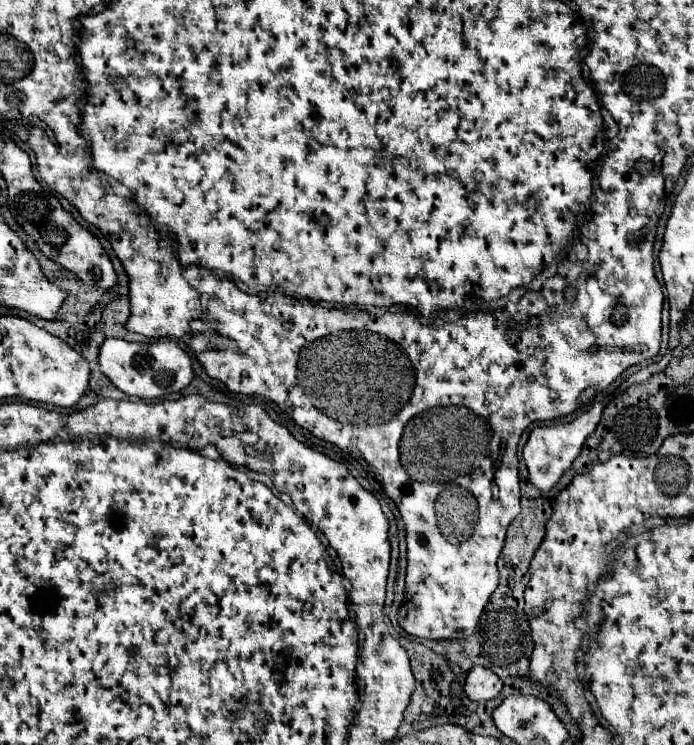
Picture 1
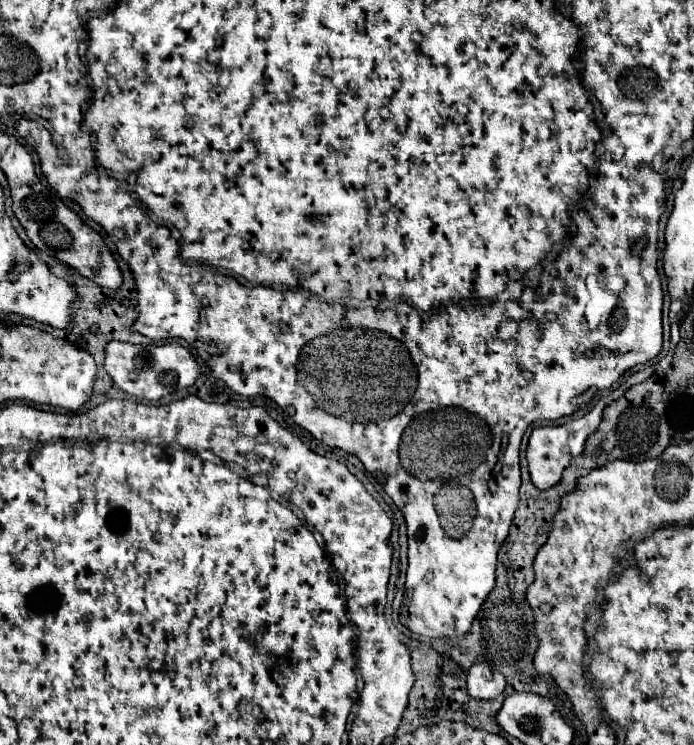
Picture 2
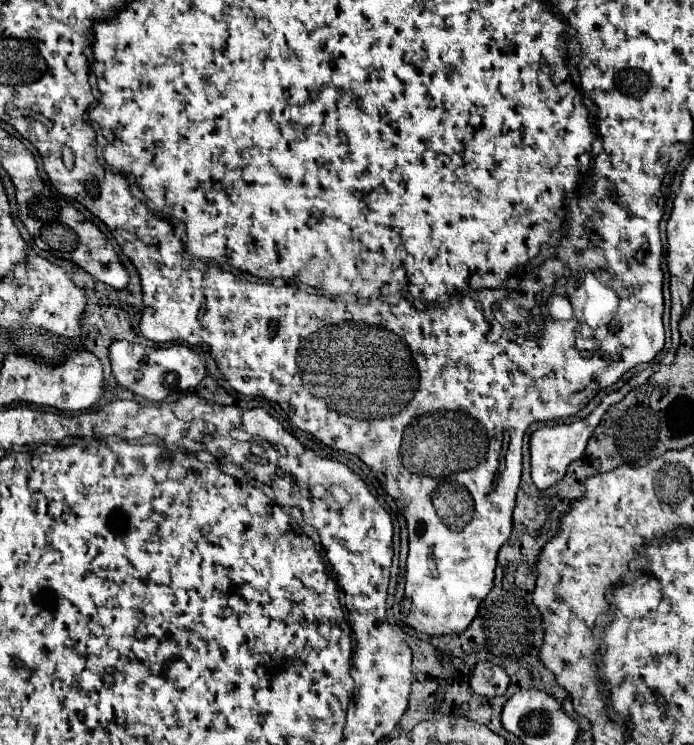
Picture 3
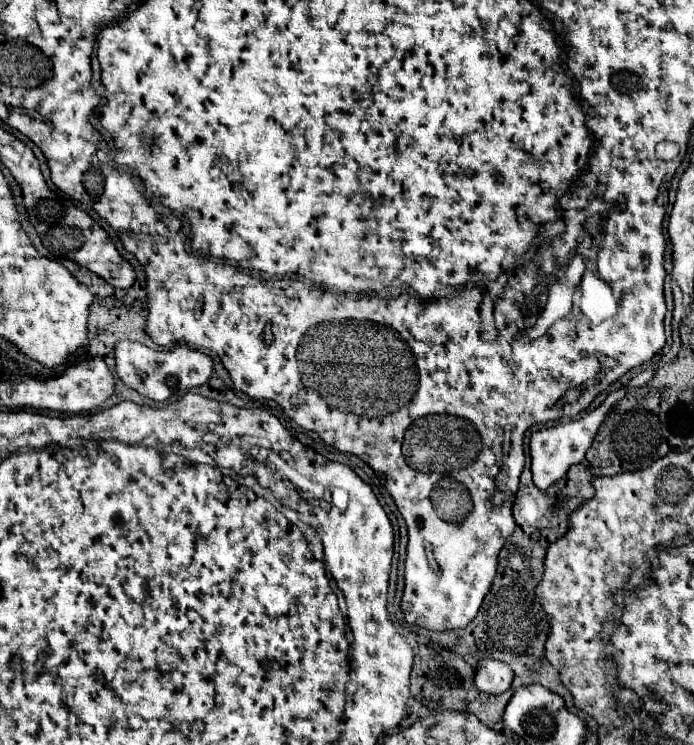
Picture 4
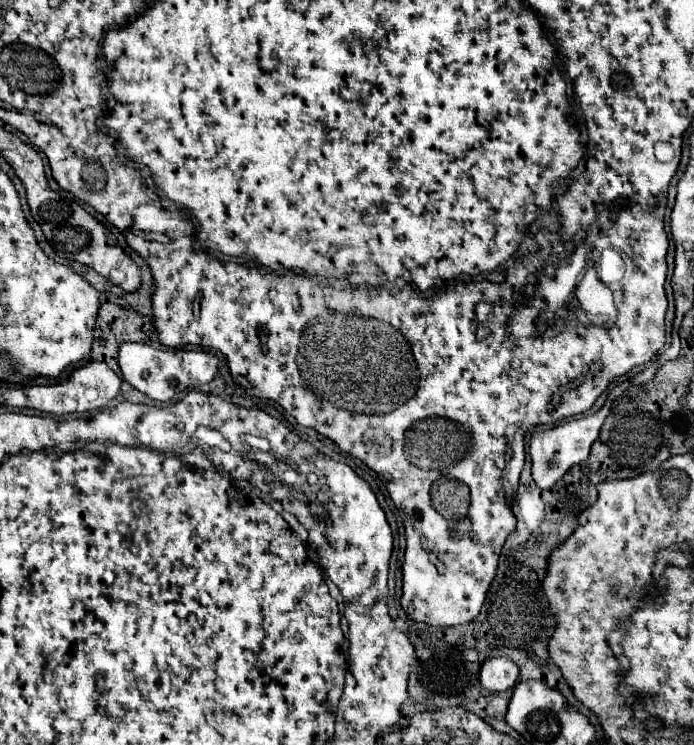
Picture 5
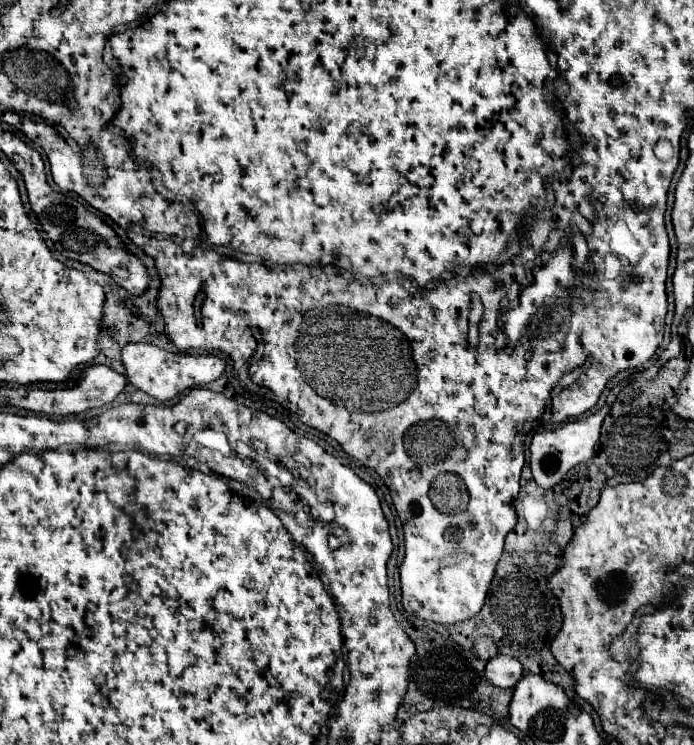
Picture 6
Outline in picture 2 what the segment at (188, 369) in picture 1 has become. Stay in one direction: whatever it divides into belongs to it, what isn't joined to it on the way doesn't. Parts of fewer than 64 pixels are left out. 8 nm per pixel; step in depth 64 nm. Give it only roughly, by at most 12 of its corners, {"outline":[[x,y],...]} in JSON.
{"outline":[[112,340],[104,368],[118,388],[160,400],[192,386],[196,358],[178,342]]}

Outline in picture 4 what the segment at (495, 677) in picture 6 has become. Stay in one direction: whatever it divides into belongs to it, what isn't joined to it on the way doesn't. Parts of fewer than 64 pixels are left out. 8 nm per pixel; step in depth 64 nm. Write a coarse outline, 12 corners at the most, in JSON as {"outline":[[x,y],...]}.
{"outline":[[482,660],[474,684],[486,694],[512,686],[514,670],[500,660]]}

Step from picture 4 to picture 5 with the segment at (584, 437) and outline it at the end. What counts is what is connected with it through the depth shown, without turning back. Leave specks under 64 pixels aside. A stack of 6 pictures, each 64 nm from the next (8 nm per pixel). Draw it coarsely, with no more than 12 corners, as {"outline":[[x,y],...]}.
{"outline":[[612,404],[530,438],[532,478],[552,488],[588,460]]}

